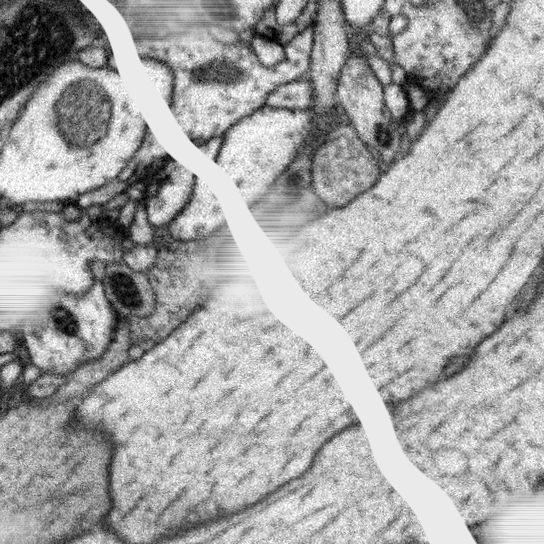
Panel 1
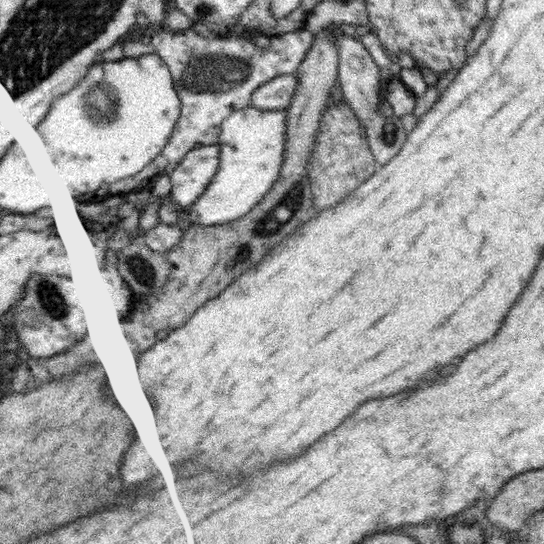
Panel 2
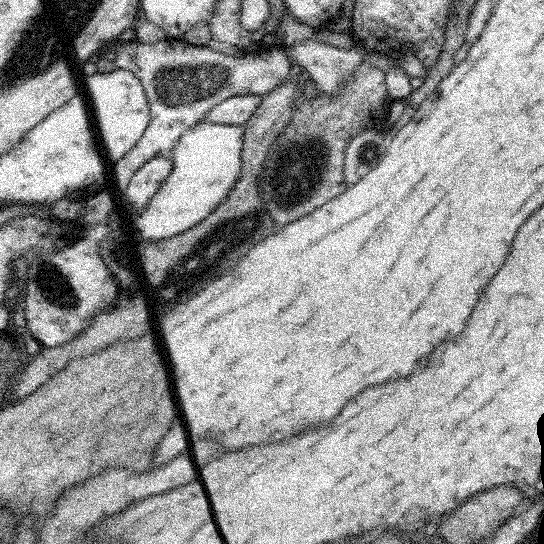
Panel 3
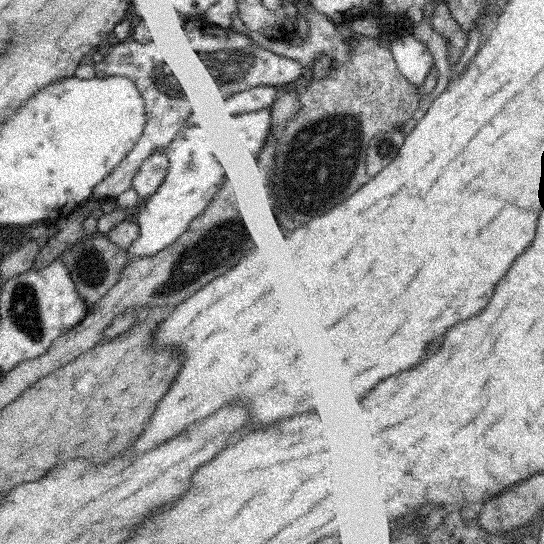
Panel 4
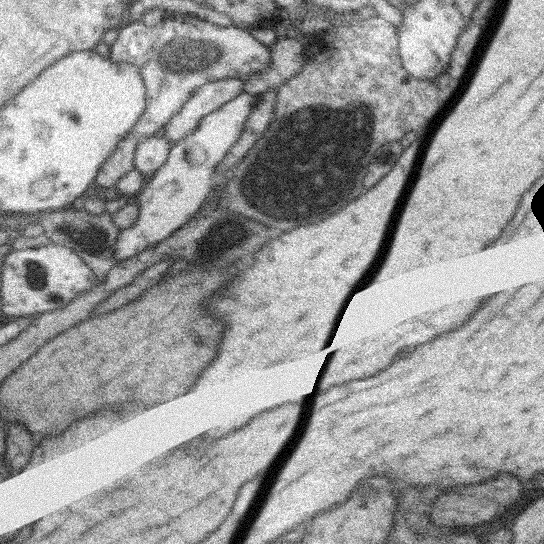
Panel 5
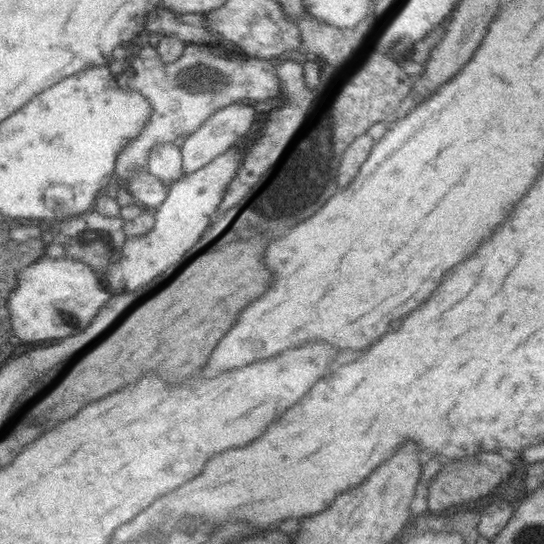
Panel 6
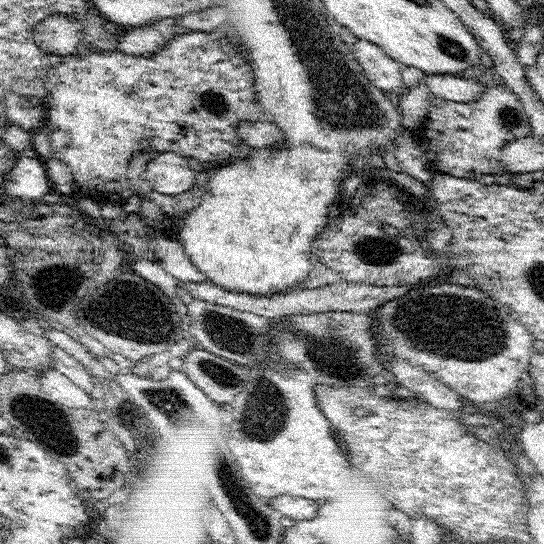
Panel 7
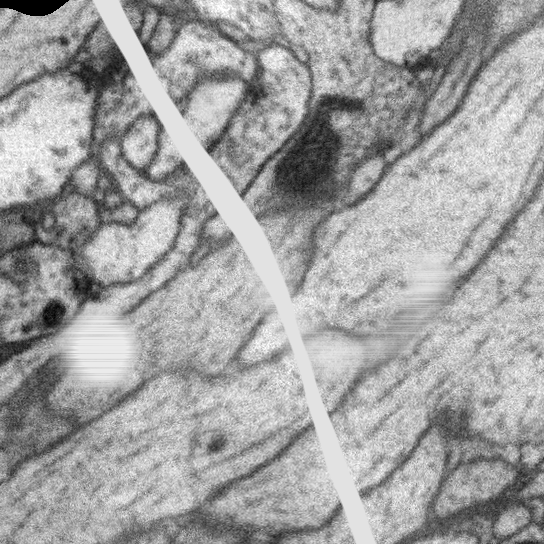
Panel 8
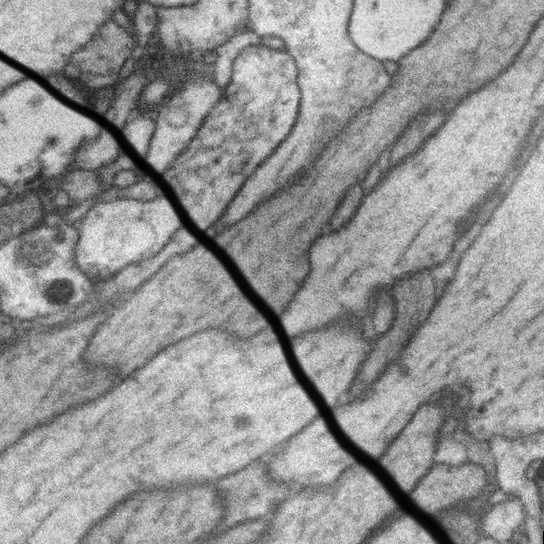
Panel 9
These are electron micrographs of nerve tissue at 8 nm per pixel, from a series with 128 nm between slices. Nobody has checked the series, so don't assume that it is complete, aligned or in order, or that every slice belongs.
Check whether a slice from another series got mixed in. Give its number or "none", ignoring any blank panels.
7

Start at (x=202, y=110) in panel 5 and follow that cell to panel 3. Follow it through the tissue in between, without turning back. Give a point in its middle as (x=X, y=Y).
(x=235, y=111)

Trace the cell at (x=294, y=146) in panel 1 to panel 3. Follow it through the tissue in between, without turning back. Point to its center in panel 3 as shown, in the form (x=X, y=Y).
(x=207, y=161)

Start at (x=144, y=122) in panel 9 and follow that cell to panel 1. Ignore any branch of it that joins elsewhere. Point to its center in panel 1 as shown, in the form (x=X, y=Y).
(x=166, y=194)

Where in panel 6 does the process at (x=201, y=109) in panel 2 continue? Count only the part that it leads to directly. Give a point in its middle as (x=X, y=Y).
(x=186, y=92)

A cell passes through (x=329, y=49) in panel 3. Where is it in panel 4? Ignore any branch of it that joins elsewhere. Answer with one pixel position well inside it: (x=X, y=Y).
(x=325, y=39)

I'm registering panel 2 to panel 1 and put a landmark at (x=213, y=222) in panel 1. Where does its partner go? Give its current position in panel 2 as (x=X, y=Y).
(x=245, y=207)

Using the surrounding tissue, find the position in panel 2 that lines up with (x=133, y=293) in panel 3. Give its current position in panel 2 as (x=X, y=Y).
(x=139, y=297)

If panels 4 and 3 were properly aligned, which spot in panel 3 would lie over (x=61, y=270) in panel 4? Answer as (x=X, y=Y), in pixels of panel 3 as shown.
(x=83, y=249)

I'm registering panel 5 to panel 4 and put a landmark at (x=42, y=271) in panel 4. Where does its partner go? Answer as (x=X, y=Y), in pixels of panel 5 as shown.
(x=51, y=250)

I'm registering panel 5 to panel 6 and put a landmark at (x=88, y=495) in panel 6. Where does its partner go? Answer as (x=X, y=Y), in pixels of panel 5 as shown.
(x=122, y=532)

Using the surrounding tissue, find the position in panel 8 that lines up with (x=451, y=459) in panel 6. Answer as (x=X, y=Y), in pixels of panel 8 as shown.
(x=465, y=470)

